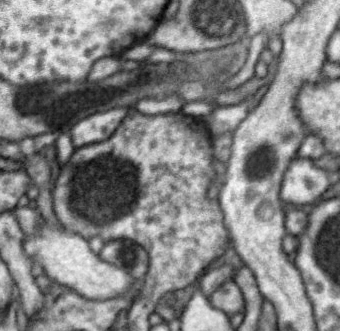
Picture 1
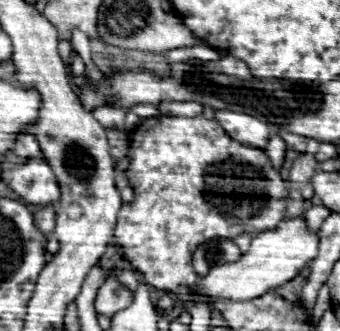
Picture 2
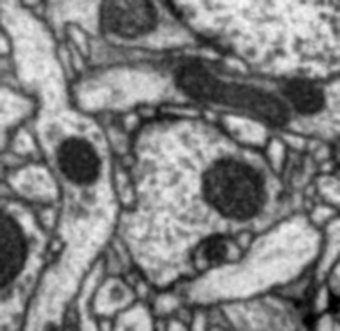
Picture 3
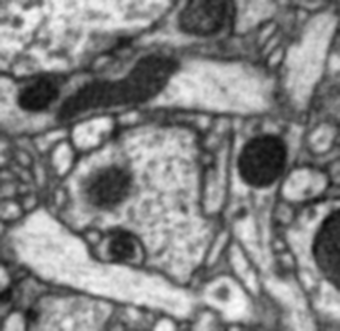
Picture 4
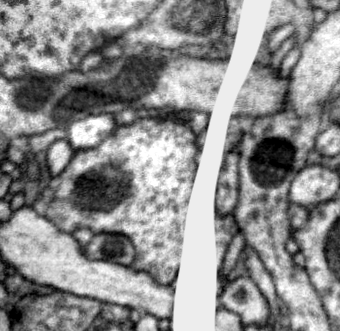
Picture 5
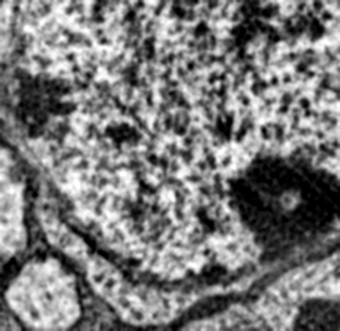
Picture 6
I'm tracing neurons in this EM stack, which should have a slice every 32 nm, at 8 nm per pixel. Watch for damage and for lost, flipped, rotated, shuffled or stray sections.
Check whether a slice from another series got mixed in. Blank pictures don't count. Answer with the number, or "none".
6

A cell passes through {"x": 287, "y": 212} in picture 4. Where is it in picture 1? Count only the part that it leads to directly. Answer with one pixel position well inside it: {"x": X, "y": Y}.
{"x": 297, "y": 221}

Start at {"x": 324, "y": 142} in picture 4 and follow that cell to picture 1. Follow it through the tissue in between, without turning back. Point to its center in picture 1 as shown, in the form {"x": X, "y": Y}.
{"x": 312, "y": 149}

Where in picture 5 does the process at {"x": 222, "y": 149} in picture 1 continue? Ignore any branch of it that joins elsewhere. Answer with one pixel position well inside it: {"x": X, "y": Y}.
{"x": 232, "y": 137}

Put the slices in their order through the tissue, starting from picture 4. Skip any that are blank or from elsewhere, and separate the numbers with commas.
4, 5, 3, 2, 1

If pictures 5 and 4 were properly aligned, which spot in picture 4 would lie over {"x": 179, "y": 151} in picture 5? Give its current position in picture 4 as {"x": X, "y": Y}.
{"x": 185, "y": 152}

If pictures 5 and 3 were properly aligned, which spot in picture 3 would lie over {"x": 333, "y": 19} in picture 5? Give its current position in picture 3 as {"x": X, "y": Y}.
{"x": 25, "y": 17}

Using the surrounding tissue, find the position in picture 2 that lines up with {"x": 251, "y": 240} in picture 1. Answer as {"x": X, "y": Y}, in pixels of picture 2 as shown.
{"x": 88, "y": 240}

